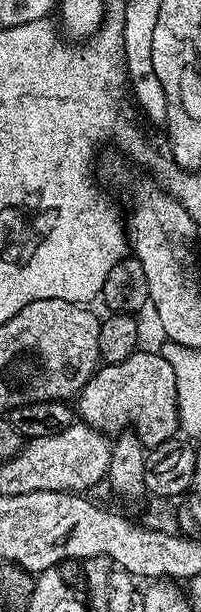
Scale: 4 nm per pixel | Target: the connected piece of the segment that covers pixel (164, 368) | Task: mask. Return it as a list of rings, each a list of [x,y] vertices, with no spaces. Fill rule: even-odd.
[[[139,352],[115,366],[103,365],[77,395],[77,417],[85,425],[110,436],[121,435],[129,428],[146,448],[163,446],[171,441],[177,435],[174,433],[180,430],[176,372],[172,372],[167,355],[152,353]]]

